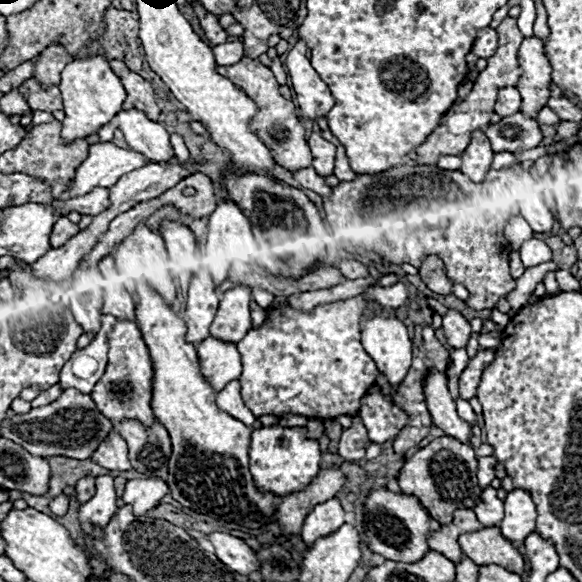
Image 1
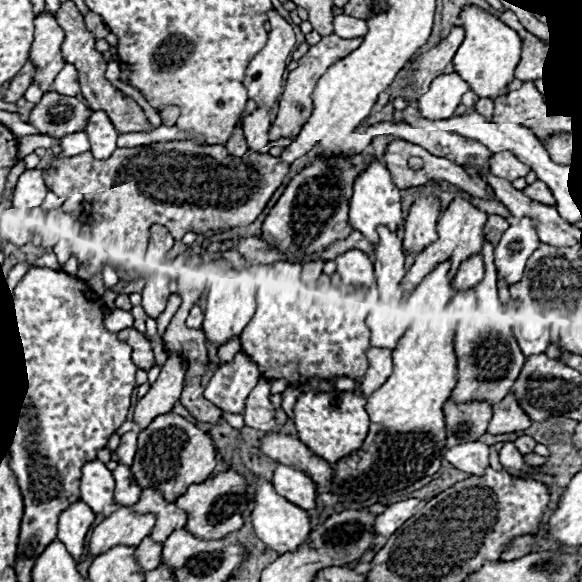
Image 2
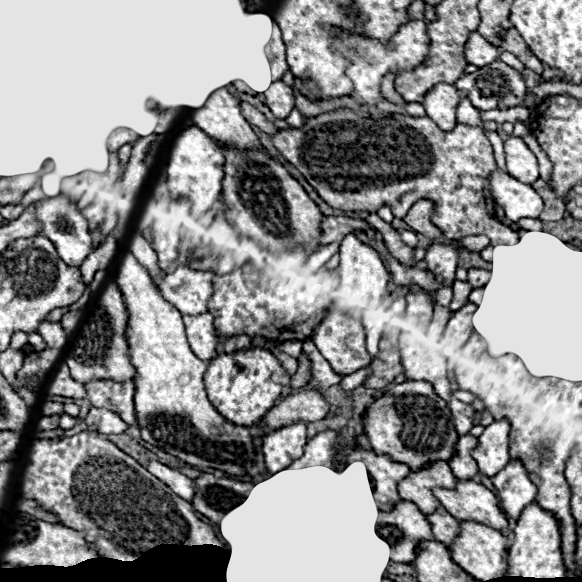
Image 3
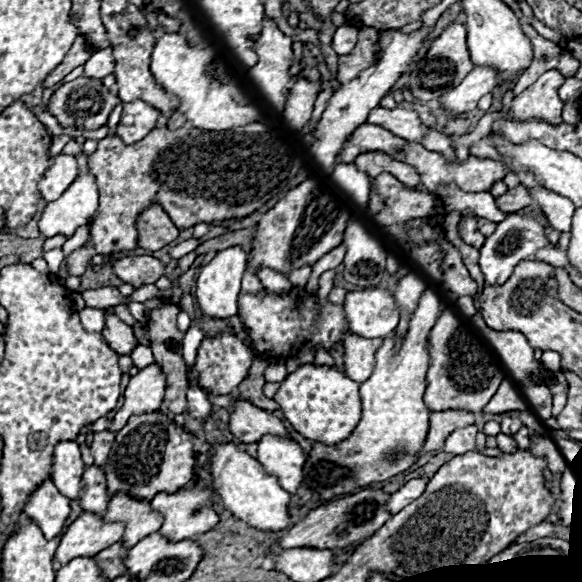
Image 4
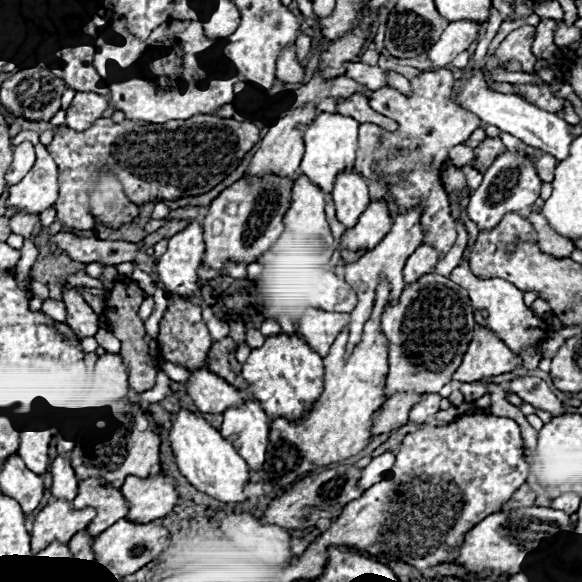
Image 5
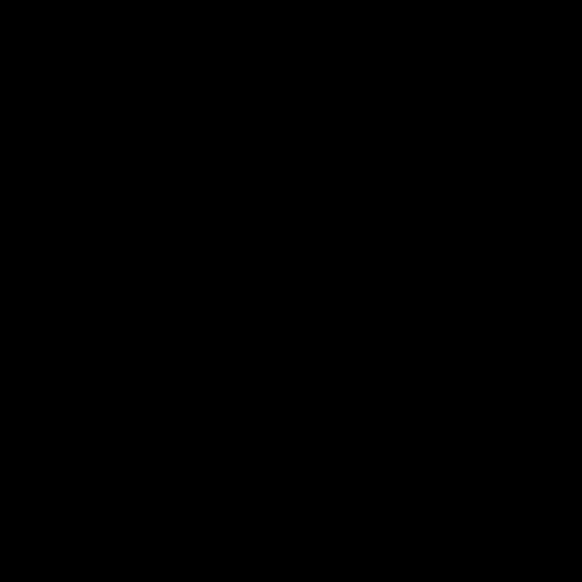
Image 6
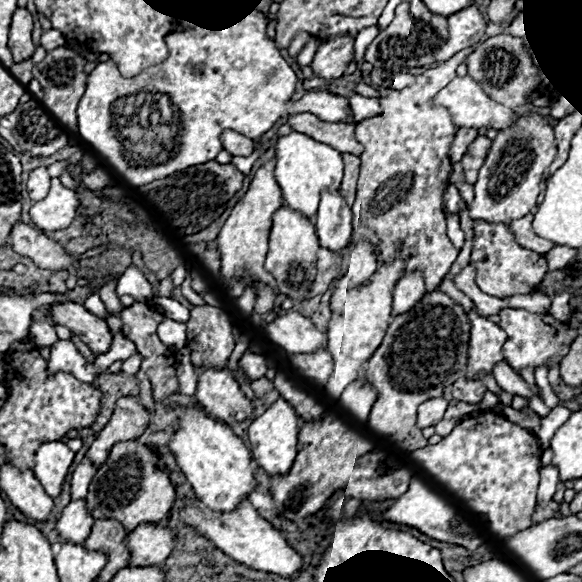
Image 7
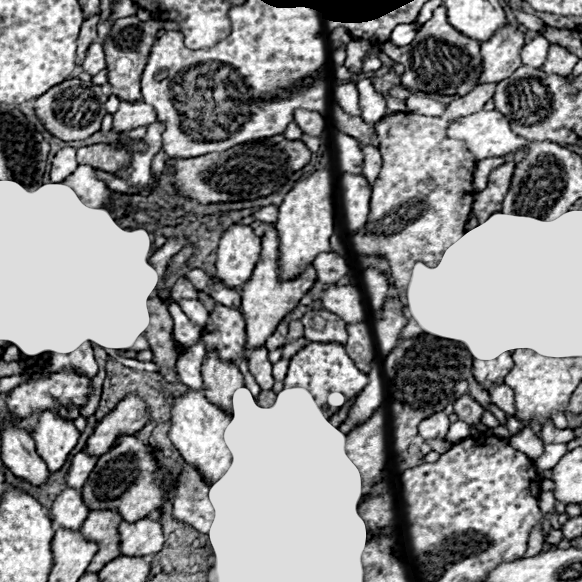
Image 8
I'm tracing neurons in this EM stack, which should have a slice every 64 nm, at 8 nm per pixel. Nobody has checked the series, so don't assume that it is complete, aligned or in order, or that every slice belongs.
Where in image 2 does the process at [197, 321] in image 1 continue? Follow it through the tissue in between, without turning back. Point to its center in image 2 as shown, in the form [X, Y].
[390, 268]

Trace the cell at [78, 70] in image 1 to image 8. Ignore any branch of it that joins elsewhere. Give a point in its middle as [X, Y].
[475, 11]

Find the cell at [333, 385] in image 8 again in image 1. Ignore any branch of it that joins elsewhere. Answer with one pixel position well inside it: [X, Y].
[282, 460]

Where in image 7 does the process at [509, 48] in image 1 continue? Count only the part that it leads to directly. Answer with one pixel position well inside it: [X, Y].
[62, 74]

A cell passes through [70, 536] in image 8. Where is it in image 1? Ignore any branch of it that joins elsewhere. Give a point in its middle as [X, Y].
[486, 547]

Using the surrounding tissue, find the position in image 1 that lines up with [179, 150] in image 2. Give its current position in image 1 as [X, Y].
[400, 172]

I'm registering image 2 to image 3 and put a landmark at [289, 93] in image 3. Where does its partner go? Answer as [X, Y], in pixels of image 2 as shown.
[246, 123]

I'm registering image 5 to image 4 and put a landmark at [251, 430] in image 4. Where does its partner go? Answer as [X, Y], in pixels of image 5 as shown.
[218, 411]

